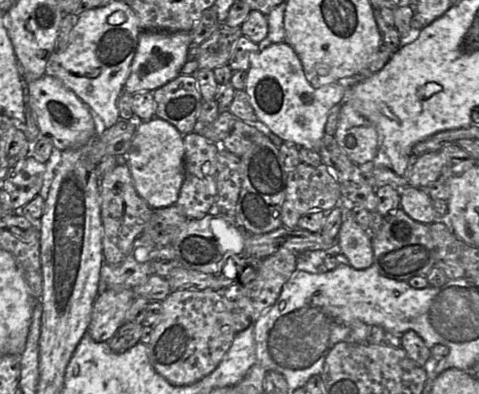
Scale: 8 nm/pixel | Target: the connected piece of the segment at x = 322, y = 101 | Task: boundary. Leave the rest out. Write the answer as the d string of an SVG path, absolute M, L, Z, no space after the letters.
M286 41L271 43L260 51L251 53L244 90L258 120L274 134L283 141L293 142L298 148L304 147L319 152L331 108L344 101L344 95L349 87L380 71L393 53L382 44L376 59L366 68L352 77L341 79L327 76L329 66L318 63L314 70L319 78L316 83L311 83L306 78L302 63L294 49Z

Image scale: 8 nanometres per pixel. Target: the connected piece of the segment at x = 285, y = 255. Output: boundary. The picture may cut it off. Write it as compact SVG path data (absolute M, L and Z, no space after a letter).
M282 249L275 254L272 254L262 260L257 277L247 284L236 283L221 291L222 296L226 300L226 306L232 315L235 332L241 332L247 329L251 324L254 324L257 319L275 303L279 297L283 286L290 280L296 269L297 257L300 254L295 254L287 249Z

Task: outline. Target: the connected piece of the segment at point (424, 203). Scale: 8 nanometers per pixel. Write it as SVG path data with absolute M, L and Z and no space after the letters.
M406 186L398 191L401 195L400 207L411 218L427 225L440 221L426 189Z

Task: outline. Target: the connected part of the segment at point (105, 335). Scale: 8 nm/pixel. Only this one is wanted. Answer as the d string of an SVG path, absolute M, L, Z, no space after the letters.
M132 289L106 290L93 304L87 332L96 342L108 342L126 322L126 315L135 300Z

